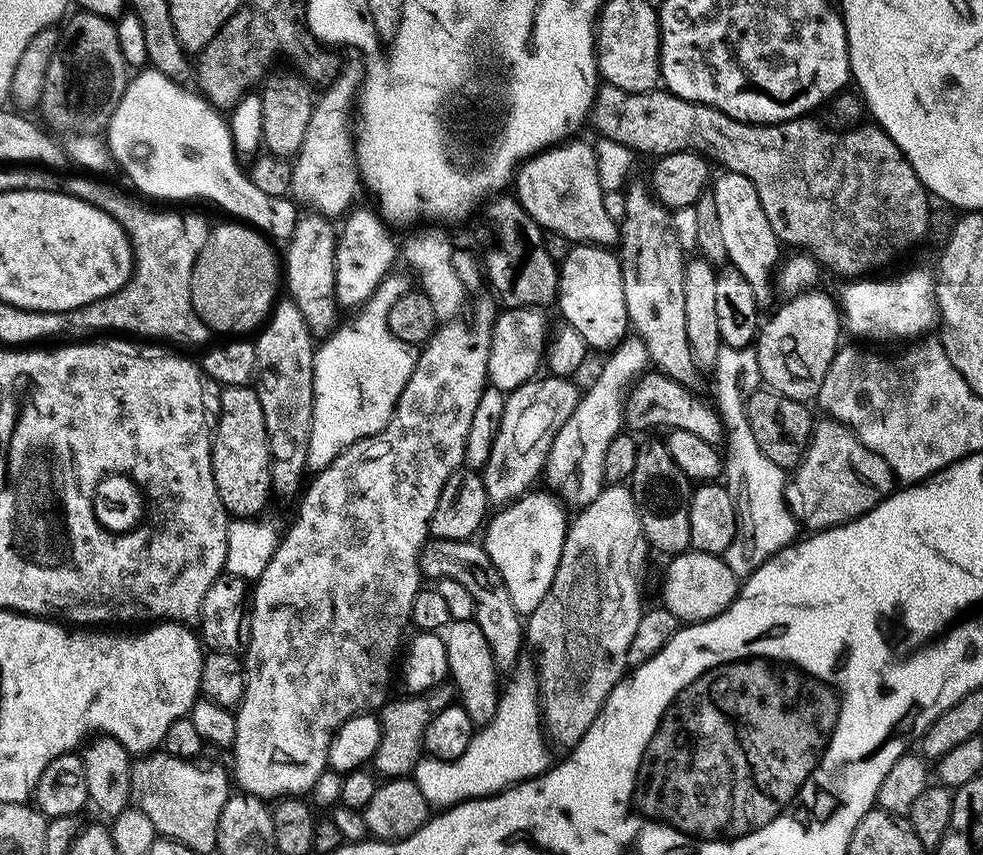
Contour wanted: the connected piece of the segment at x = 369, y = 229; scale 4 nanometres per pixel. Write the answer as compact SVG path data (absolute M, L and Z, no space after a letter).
M353 207L346 219L336 242L336 303L341 309L355 310L372 297L384 277L393 271L392 263L398 260L398 244L392 241L388 229L391 227L375 207Z

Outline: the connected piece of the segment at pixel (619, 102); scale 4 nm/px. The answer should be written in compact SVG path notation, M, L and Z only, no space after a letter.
M604 84L597 87L596 98L592 102L592 111L590 113L590 124L600 131L599 135L605 140L613 140L622 146L631 148L633 153L640 154L645 152L651 158L659 158L666 154L678 154L679 152L698 152L709 161L717 160L721 169L737 172L746 178L758 190L758 202L762 202L762 210L766 210L766 218L770 222L770 230L774 230L777 240L781 245L792 247L792 250L799 250L807 254L820 265L821 269L837 272L844 278L864 278L875 268L884 268L899 252L904 252L907 248L912 248L928 232L928 200L930 193L925 188L923 182L918 178L918 174L910 166L910 162L902 154L902 150L893 140L885 134L884 129L875 123L861 123L859 126L848 126L845 132L831 132L824 124L812 120L811 115L801 116L795 120L784 120L780 124L747 124L741 120L730 118L722 114L722 110L711 108L698 102L690 102L686 98L678 98L674 93L667 90L653 90L651 92L627 92L613 84Z

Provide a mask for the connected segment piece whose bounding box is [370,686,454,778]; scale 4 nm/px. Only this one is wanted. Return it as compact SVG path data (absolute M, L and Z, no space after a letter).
M440 686L435 689L433 696L428 694L408 694L405 697L405 700L389 699L378 712L381 735L380 745L370 764L384 778L404 778L415 773L416 764L421 760L424 752L424 735L426 734L426 726L430 726L432 713L453 703L454 692L451 687Z

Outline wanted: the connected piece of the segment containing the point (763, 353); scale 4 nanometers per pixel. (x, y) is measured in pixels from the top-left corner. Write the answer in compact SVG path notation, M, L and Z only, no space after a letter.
M805 290L787 297L788 300L772 317L767 317L762 331L754 341L758 366L760 367L760 379L767 387L776 392L786 394L786 398L794 398L805 402L819 397L822 378L826 378L826 370L836 357L841 347L840 332L842 333L842 313L837 301L832 300L824 292L817 290Z

